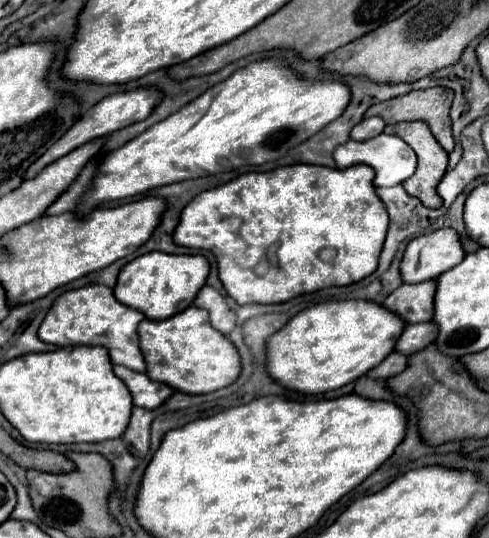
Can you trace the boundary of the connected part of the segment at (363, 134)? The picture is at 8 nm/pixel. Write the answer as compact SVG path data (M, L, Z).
M369 117L369 119L363 119L361 123L357 123L353 129L351 129L351 137L355 141L367 141L375 135L379 135L383 131L385 123L381 117Z

